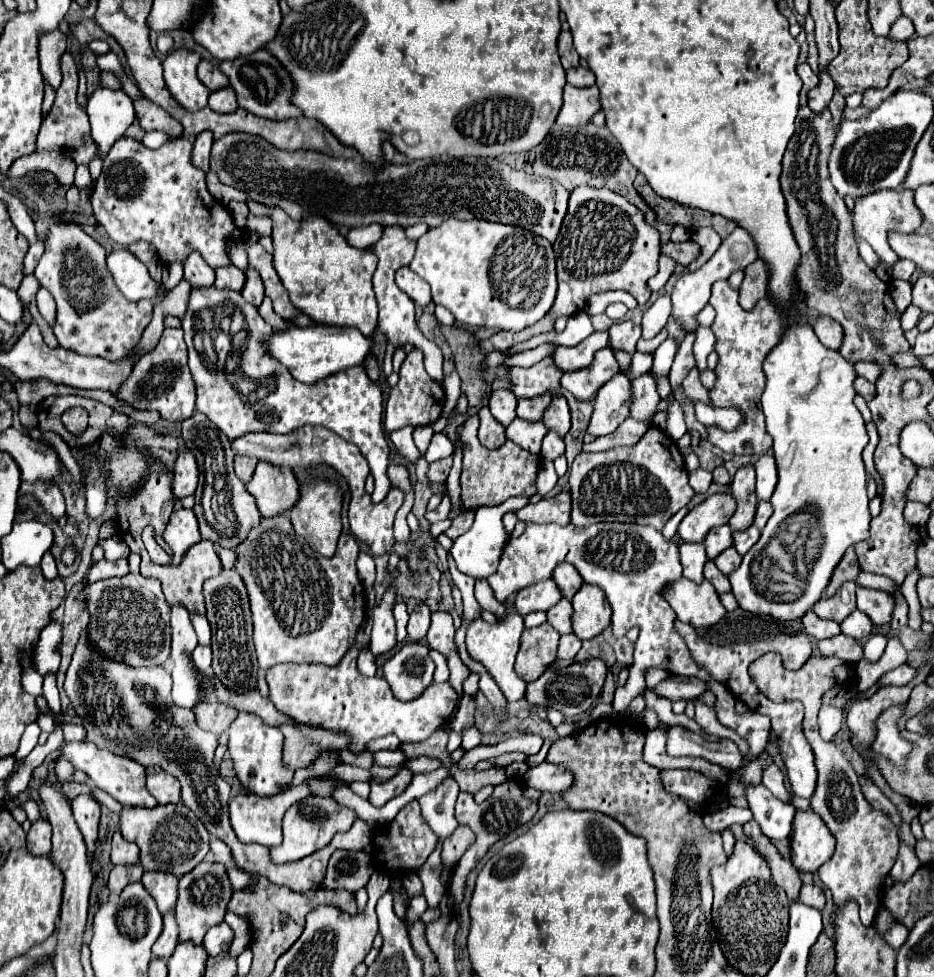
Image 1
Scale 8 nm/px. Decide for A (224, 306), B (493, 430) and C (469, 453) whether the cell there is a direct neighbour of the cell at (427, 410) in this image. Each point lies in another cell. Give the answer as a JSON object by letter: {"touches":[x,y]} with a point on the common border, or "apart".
{"A":{"touches":[382,423]},"B":"apart","C":"apart"}

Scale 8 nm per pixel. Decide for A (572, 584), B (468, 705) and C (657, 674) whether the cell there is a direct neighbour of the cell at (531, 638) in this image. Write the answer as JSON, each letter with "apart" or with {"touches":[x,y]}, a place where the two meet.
{"A":"apart","B":"apart","C":"apart"}

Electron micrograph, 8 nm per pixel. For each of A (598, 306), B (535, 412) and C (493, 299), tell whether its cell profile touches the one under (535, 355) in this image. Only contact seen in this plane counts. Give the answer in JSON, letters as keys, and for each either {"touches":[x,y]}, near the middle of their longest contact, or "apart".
{"A":"apart","B":"apart","C":"apart"}

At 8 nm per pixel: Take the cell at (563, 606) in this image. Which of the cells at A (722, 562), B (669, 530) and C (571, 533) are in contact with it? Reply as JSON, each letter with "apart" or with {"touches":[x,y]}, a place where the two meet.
{"A":"apart","B":"apart","C":"apart"}

